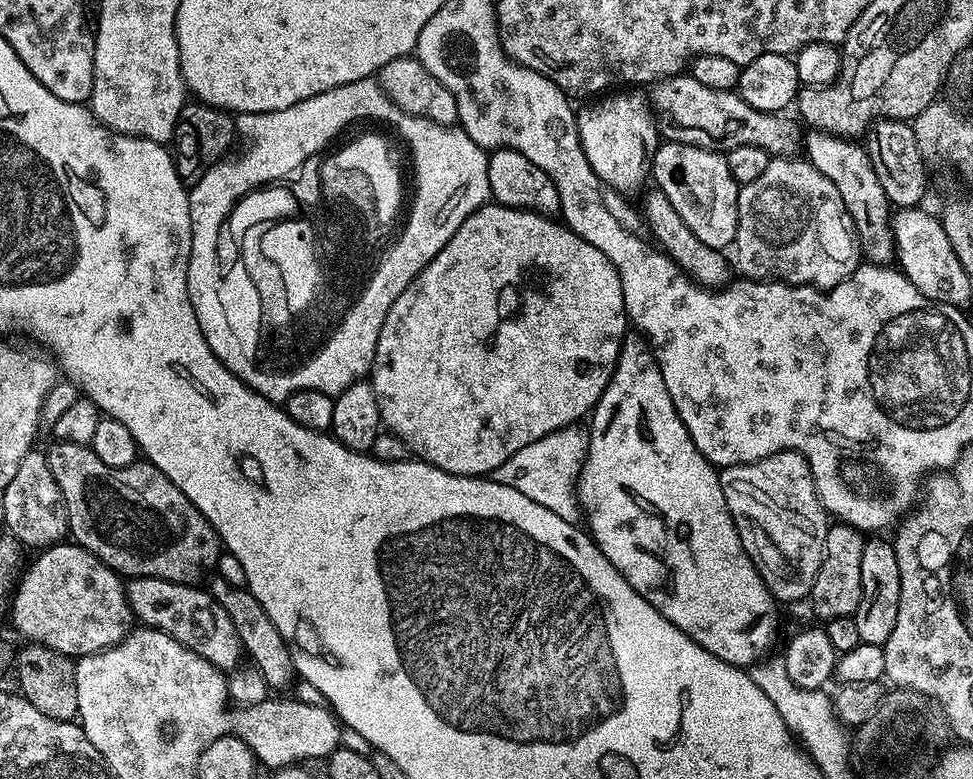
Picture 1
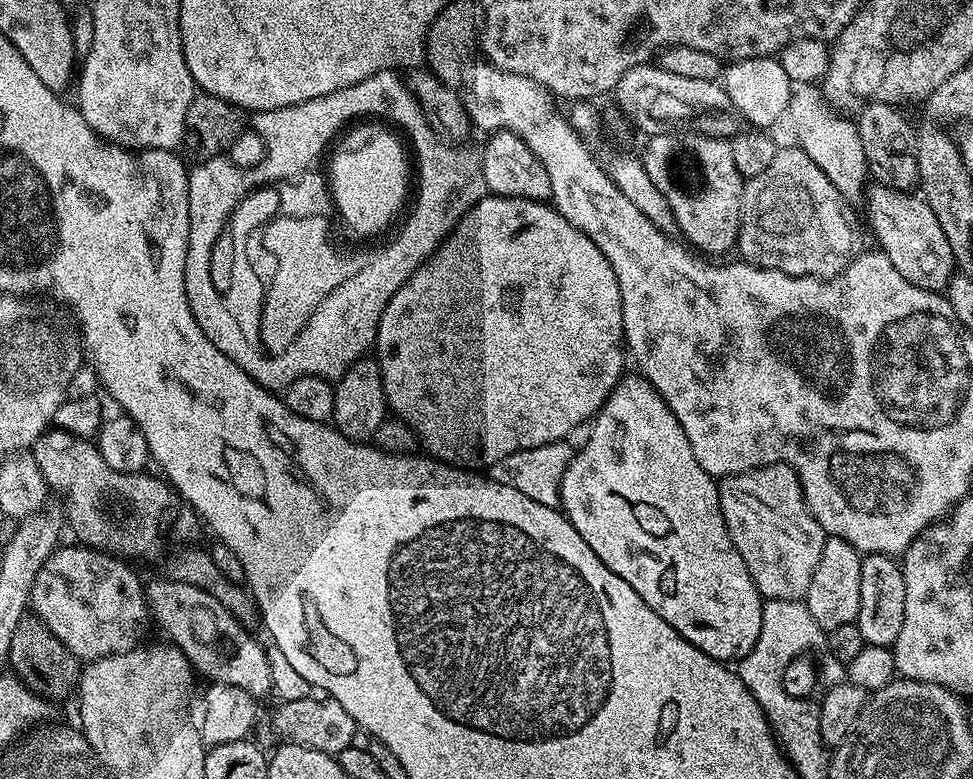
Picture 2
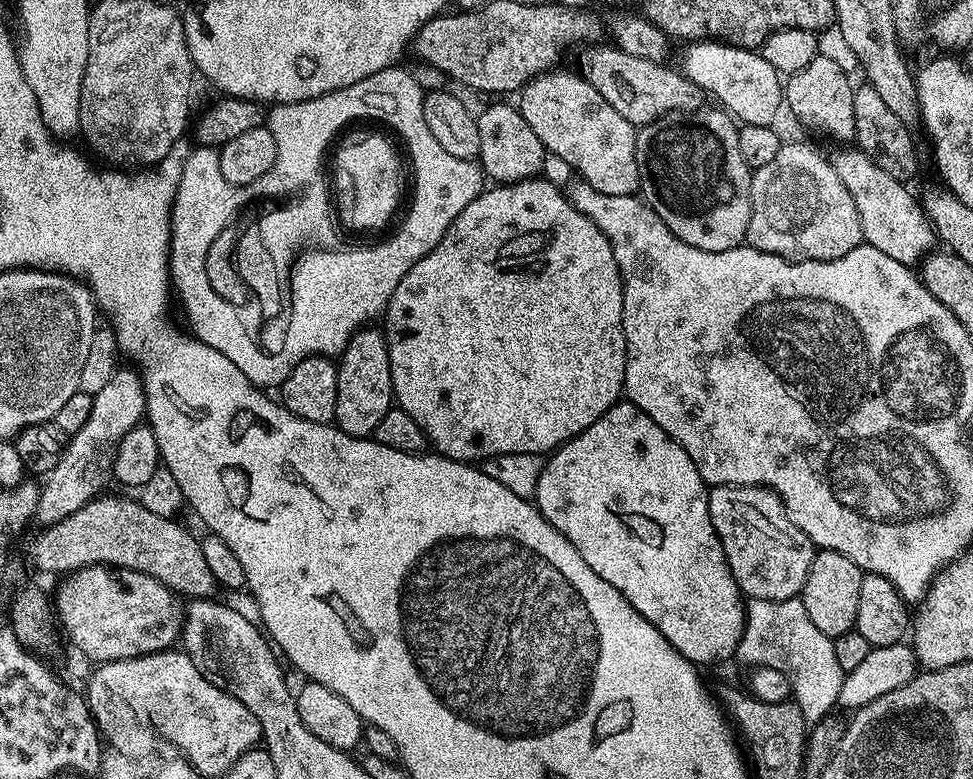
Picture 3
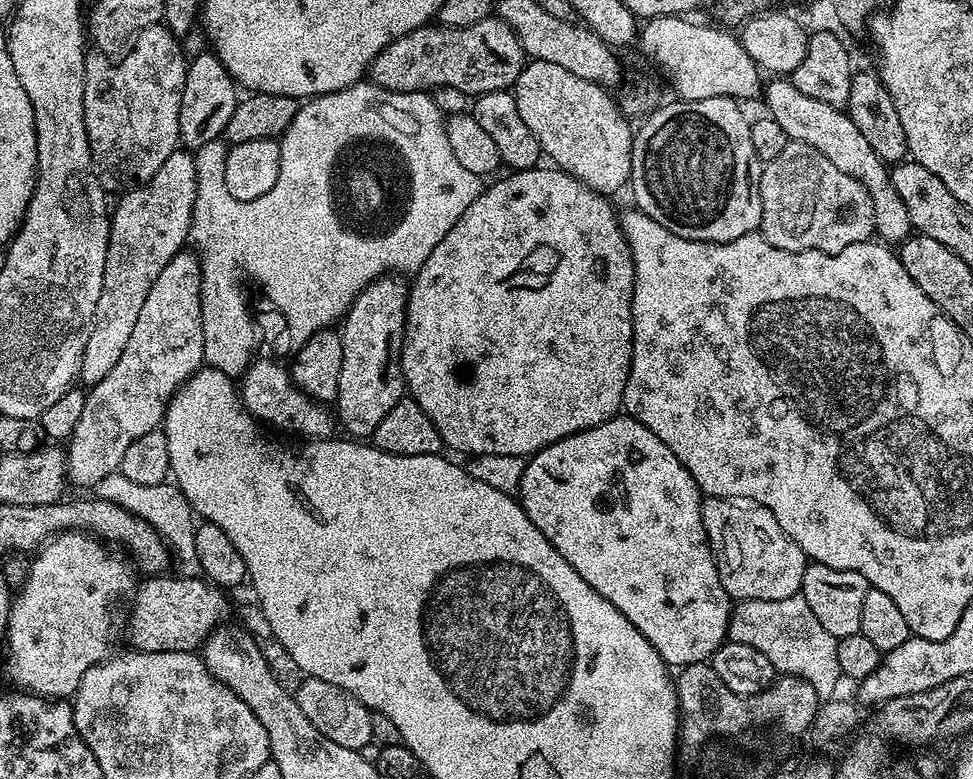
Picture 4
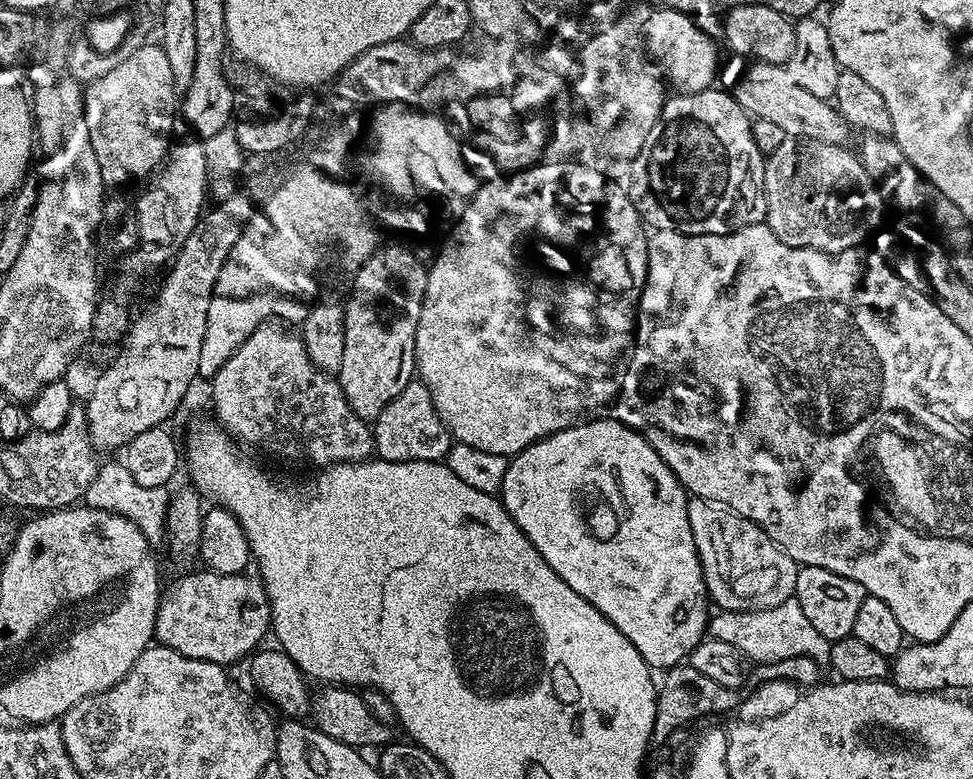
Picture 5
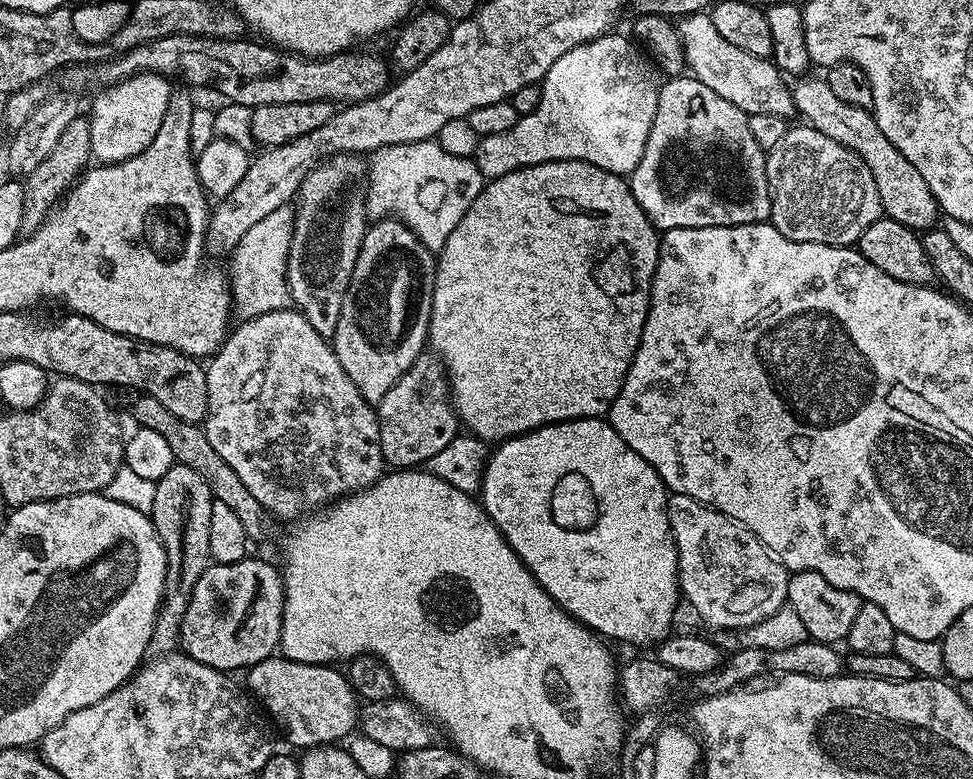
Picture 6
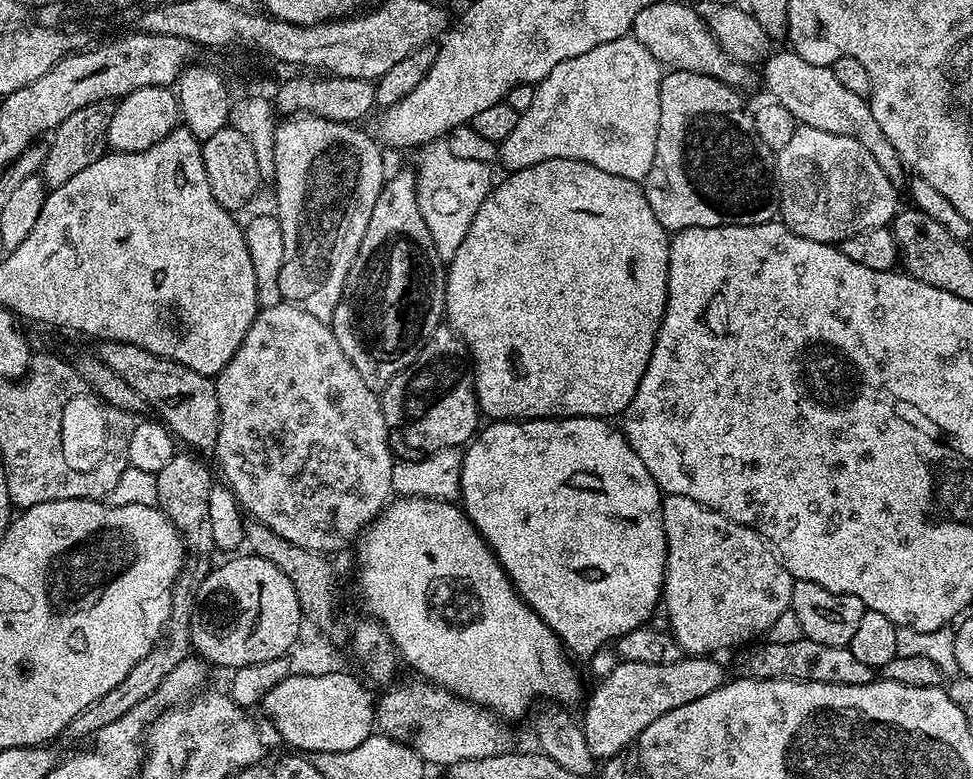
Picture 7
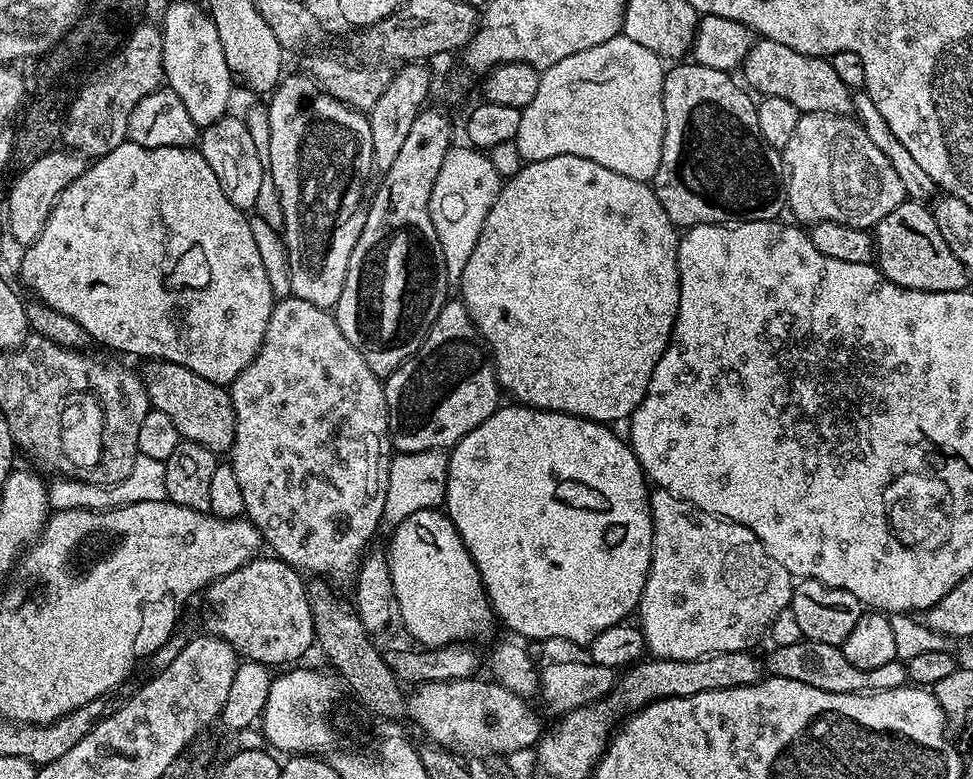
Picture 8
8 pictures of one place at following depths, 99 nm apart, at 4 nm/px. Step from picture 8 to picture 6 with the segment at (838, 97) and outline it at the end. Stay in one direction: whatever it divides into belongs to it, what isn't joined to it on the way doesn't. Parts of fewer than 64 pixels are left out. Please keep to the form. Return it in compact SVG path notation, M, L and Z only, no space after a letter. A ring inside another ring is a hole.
M809 75L807 78L800 78L797 84L791 85L792 99L798 109L799 115L805 116L811 127L817 128L826 138L834 138L842 146L846 146L851 152L857 152L862 162L870 170L874 178L874 184L878 186L878 196L883 215L894 222L902 222L902 226L913 230L920 230L925 227L924 215L928 212L928 204L932 200L930 186L902 158L902 150L882 134L875 115L867 108L850 106L850 102L842 102L830 90L827 79Z

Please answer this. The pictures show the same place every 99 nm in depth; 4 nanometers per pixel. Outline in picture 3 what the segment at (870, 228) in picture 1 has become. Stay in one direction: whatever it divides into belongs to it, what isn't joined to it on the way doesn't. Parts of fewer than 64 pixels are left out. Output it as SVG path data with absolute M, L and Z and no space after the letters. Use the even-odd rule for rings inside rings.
M818 54L814 58L814 62L810 62L810 66L802 66L802 70L791 73L787 77L786 83L783 85L784 104L801 120L804 124L809 124L812 128L817 128L820 132L825 132L828 136L840 140L836 142L848 142L856 135L856 127L854 126L854 102L852 101L852 93L854 84L848 81L848 76L844 73L844 68L832 56L824 56Z

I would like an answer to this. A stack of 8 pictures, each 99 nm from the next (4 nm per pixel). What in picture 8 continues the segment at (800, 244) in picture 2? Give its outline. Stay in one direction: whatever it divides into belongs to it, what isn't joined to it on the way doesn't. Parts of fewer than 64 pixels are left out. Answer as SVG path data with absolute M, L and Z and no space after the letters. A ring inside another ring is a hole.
M805 112L798 118L798 126L794 129L794 135L790 137L790 142L786 142L786 146L782 149L784 158L784 175L788 186L788 198L786 201L787 211L793 212L797 216L795 219L801 225L811 226L821 224L822 222L838 222L845 224L851 228L867 228L875 229L878 222L882 222L882 218L886 218L886 214L890 214L890 210L894 210L894 206L898 206L904 199L904 187L902 186L902 178L898 178L897 171L890 164L890 158L886 158L886 154L882 154L882 150L878 150L878 146L874 146L874 141L866 135L866 130L860 124L860 121L851 115L845 114L826 114L825 112Z

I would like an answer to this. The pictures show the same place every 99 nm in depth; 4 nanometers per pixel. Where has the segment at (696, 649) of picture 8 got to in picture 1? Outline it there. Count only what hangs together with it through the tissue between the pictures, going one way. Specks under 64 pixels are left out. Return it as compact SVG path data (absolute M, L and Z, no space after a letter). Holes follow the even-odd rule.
M779 452L762 458L753 464L735 464L720 472L722 494L726 494L726 506L732 511L742 546L752 564L760 572L764 585L772 591L777 601L800 600L811 593L818 566L824 557L824 543L830 517L824 511L816 493L816 483L808 460L800 452Z

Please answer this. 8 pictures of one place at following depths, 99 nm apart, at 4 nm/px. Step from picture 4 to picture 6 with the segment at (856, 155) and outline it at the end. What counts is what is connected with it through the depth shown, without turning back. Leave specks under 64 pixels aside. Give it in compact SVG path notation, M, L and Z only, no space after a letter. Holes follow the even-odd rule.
M708 12L683 17L678 31L687 71L702 82L702 86L710 86L714 94L726 98L726 102L734 102L734 106L749 117L754 114L778 114L785 118L797 115L792 89L787 83L784 85L785 73L769 57L746 54L746 50L726 42L726 38L714 30L714 22Z

